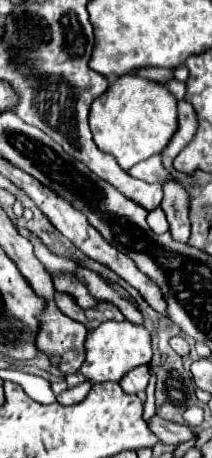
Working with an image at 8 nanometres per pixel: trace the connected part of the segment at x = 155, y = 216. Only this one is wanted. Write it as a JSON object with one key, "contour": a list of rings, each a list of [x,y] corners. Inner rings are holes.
{"contour":[[[154,209],[148,213],[148,225],[152,231],[156,231],[158,235],[168,231],[168,221],[166,221],[166,215],[162,209]]]}

